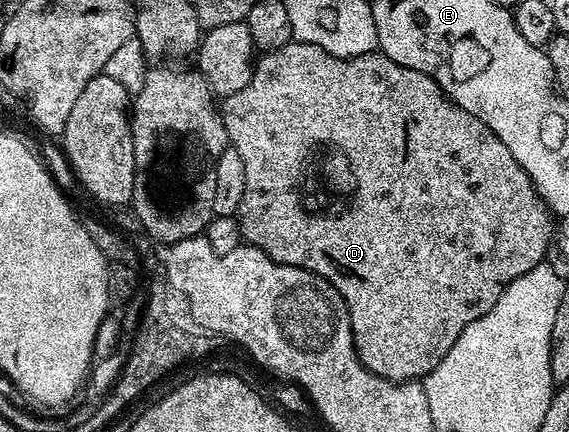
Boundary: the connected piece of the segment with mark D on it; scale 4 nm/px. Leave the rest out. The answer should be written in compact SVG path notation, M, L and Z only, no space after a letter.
M288 40L282 46L268 49L264 54L267 55L260 62L258 59L254 63L249 84L245 84L245 88L241 88L237 92L226 95L221 102L221 113L230 149L235 150L237 156L241 156L241 164L245 164L245 188L243 189L243 195L239 201L237 211L238 230L242 241L248 246L255 246L261 252L265 252L275 262L296 266L321 276L330 286L337 290L341 300L345 302L345 308L349 314L349 324L351 325L355 351L361 360L361 364L369 372L373 372L382 378L388 378L391 382L422 380L426 378L429 372L433 372L433 368L437 368L437 364L441 364L445 352L449 352L449 348L453 348L457 336L461 336L461 332L465 332L465 328L469 323L481 316L485 316L485 312L489 312L489 308L493 308L493 304L497 304L501 292L505 292L505 288L509 284L513 284L513 280L517 280L517 276L525 276L525 272L529 272L529 268L537 268L537 264L548 257L547 250L549 254L553 246L553 222L551 226L553 215L541 200L539 193L536 192L535 185L531 183L531 177L525 172L525 168L521 168L521 164L517 164L517 160L513 160L513 152L509 152L509 148L505 148L505 144L501 144L499 137L484 122L477 120L477 116L465 112L465 108L458 106L443 91L443 87L432 80L429 74L417 72L413 68L405 68L401 64L397 64L397 60L389 60L389 56L385 56L382 52L342 58L341 56L333 56L329 52L325 52L325 48L317 48L317 44L296 42L294 40Z

